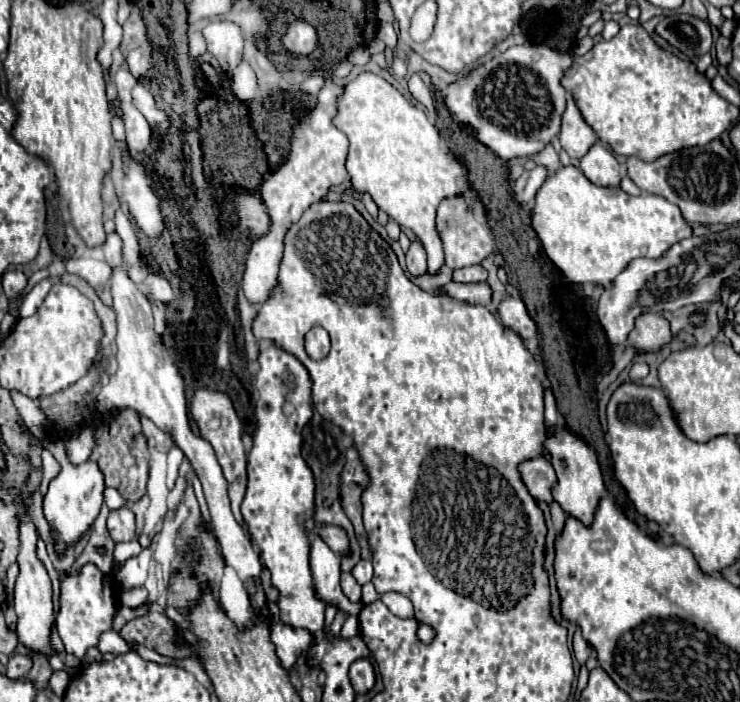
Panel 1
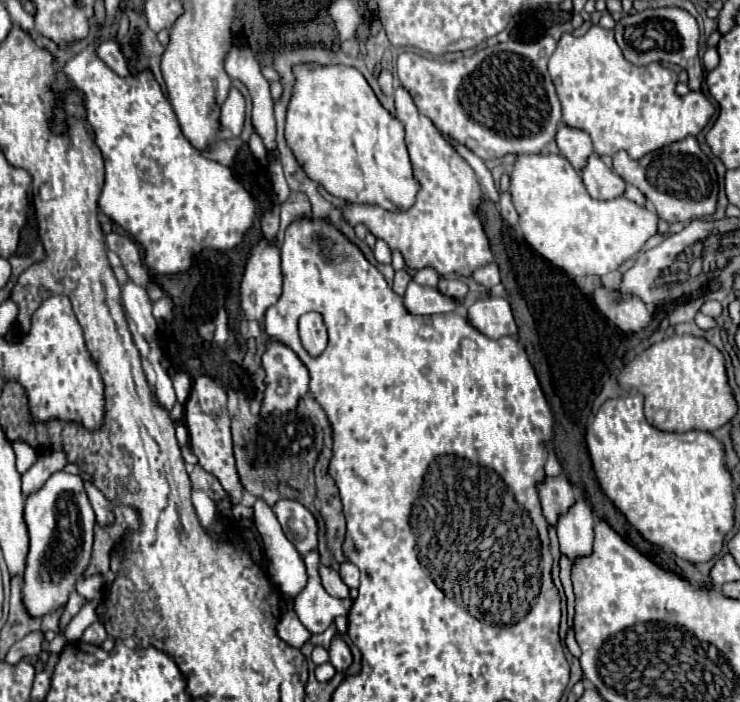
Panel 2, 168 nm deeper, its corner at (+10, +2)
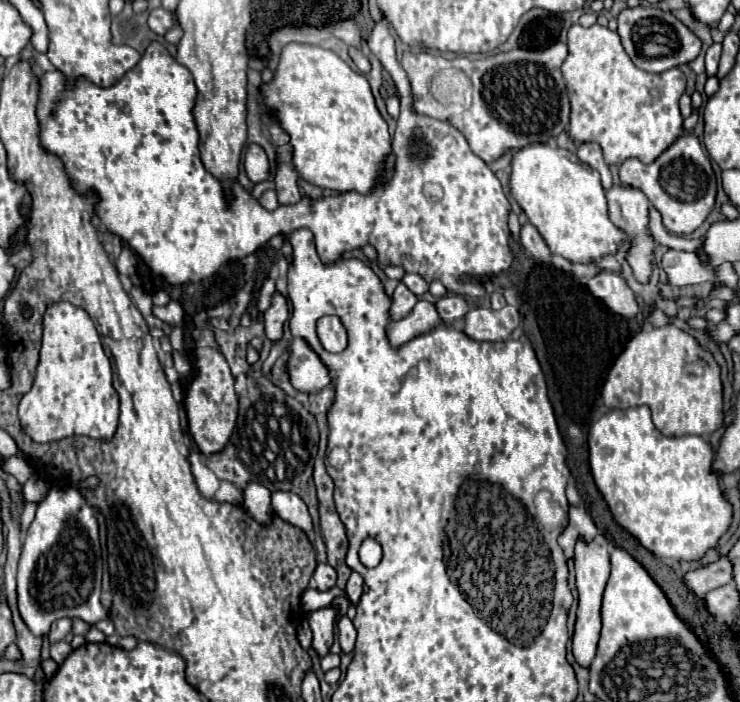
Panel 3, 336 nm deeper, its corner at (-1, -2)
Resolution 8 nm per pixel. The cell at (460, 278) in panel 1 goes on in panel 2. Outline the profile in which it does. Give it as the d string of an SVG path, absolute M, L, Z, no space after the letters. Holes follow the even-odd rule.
M441 277L437 287L439 291L445 291L445 295L453 295L455 299L463 299L465 293L469 291L461 279L453 279L453 277Z

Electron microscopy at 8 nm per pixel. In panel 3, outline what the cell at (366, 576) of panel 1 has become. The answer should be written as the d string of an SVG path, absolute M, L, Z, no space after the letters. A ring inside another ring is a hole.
M352 573L348 577L348 583L346 583L346 593L350 597L350 601L356 605L360 601L360 595L362 595L362 585L364 585L364 579L358 575L358 573Z

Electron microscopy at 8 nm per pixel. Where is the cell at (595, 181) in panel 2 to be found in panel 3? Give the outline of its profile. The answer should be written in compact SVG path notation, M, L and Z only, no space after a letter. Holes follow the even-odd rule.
M614 185L610 191L606 191L606 199L608 199L608 215L610 215L612 223L626 233L626 243L630 245L626 251L626 261L630 263L636 281L648 283L650 275L652 275L652 257L654 257L654 249L656 249L656 241L648 229L650 203L642 191L636 191L632 187L624 187L624 185Z

